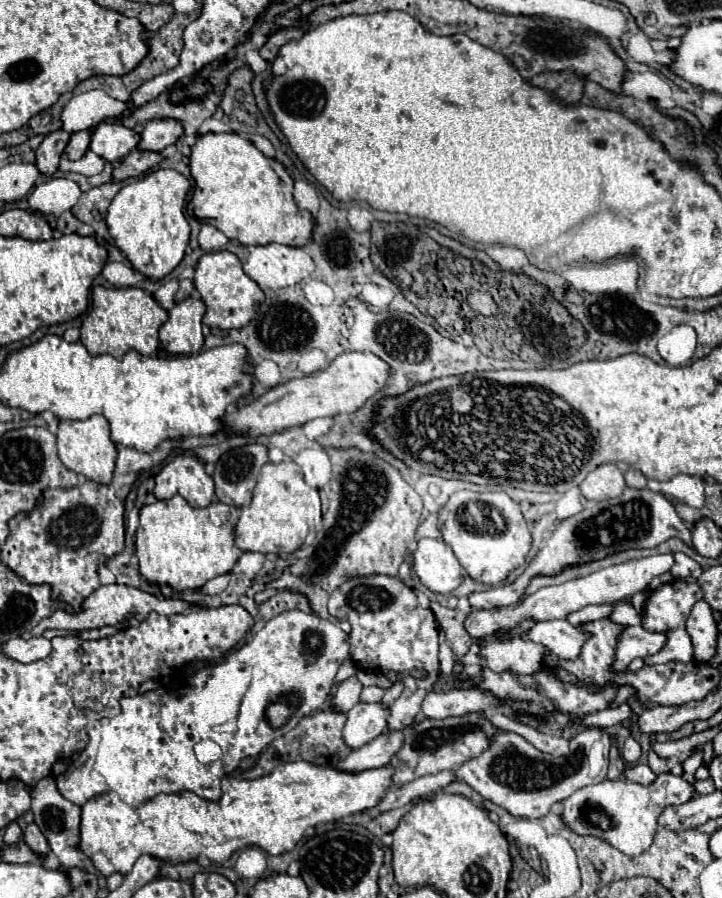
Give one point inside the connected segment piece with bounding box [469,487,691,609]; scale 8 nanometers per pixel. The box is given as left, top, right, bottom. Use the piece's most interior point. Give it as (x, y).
(639, 519)

